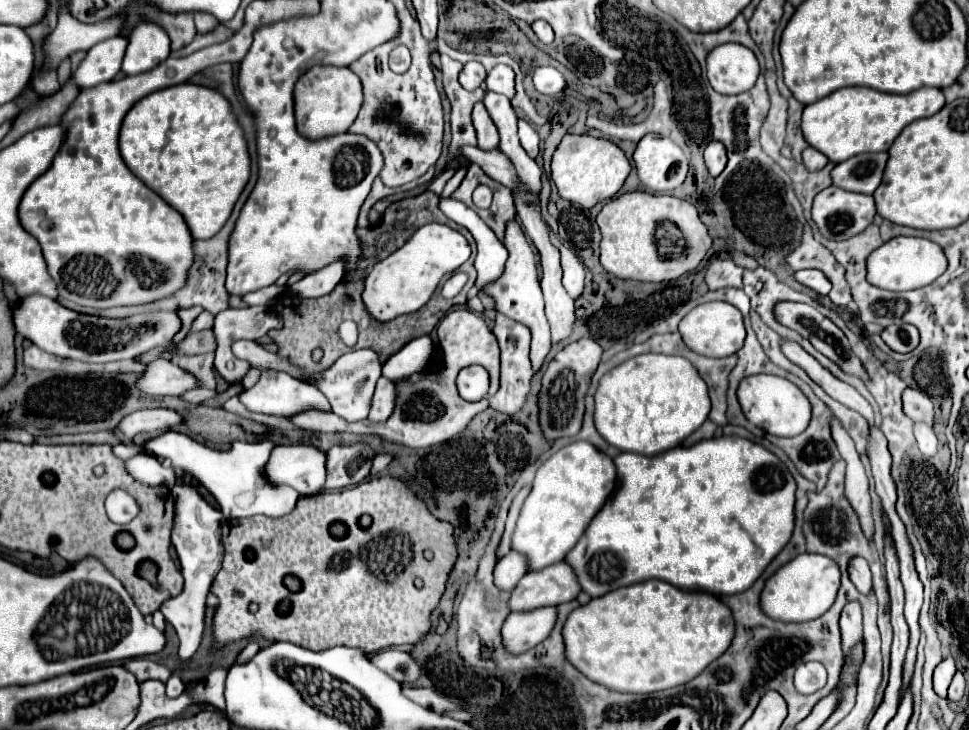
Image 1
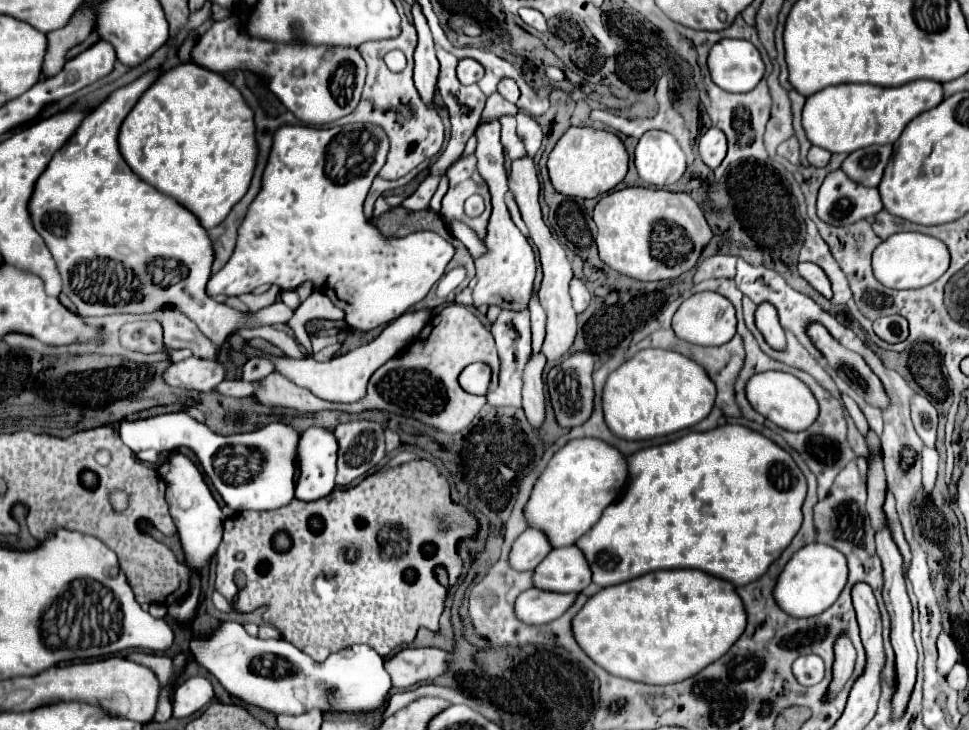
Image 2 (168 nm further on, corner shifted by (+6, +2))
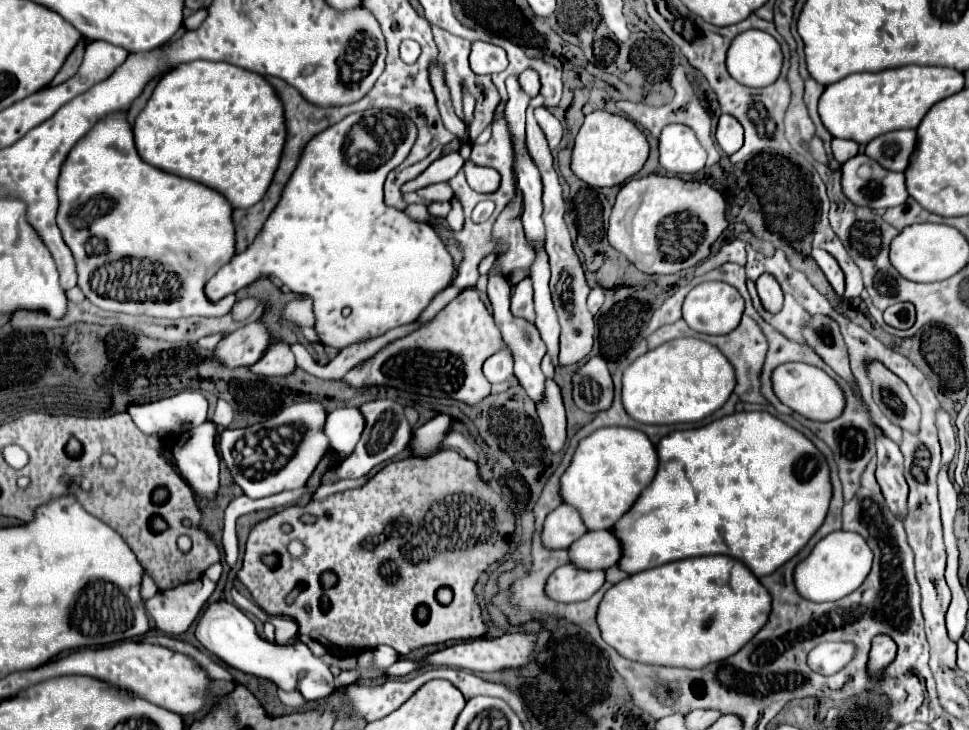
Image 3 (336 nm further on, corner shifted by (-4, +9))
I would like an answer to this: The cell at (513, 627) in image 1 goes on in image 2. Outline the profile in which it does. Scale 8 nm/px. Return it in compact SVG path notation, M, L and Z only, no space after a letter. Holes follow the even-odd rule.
M532 587L516 599L516 615L524 623L550 623L564 615L576 597L576 593L538 591L536 587Z

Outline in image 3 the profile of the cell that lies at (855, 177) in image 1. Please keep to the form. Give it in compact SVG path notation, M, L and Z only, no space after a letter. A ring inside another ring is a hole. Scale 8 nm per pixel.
M896 130L882 134L868 142L866 156L876 160L882 168L892 172L904 172L908 166L908 158L916 144L916 132L914 130Z

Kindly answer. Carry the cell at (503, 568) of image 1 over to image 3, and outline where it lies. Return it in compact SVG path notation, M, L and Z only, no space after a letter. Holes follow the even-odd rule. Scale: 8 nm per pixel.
M560 504L546 516L540 540L548 550L566 550L584 532L586 528L584 524L580 524L580 516L576 516L576 510Z

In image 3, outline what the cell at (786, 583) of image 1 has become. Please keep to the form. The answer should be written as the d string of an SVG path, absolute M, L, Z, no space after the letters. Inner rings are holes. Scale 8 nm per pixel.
M832 532L826 538L822 538L812 552L798 562L794 568L794 584L796 590L802 598L812 600L812 602L830 602L830 600L840 600L854 592L864 578L868 576L872 566L872 552L866 544L866 540L860 534L854 532Z

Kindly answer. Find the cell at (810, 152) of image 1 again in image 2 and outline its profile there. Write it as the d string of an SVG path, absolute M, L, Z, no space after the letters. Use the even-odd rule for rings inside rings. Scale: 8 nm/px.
M812 147L808 151L808 161L814 167L826 167L830 163L830 157L832 157L832 153L826 151L826 149L822 149L822 147Z

